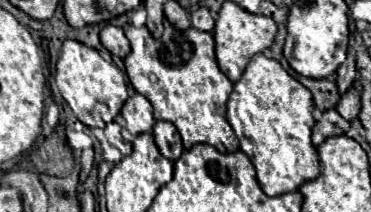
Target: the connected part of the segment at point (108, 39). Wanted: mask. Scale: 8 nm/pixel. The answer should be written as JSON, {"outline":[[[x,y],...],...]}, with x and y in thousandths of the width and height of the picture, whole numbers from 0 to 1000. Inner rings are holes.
{"outline":[[[286,118],[275,146],[270,146],[270,193],[275,212],[302,250],[302,259],[318,259],[318,269],[340,269],[340,250],[350,241],[350,203],[334,165],[334,146],[323,127],[307,127],[307,118]]]}

